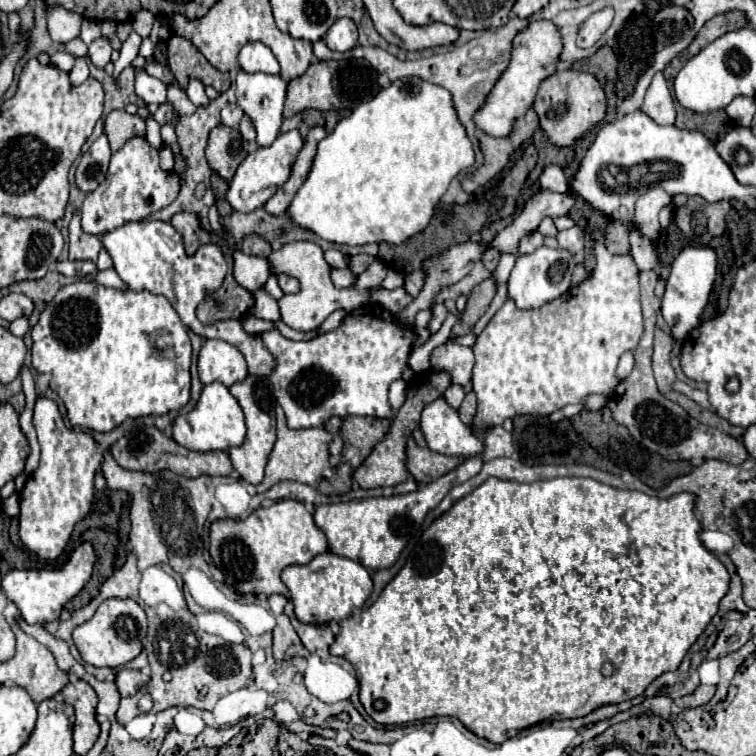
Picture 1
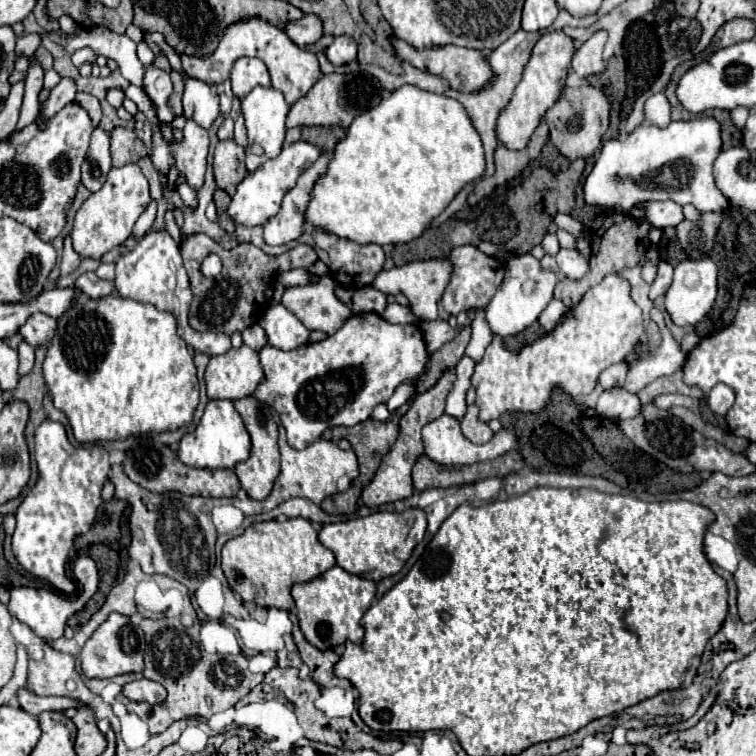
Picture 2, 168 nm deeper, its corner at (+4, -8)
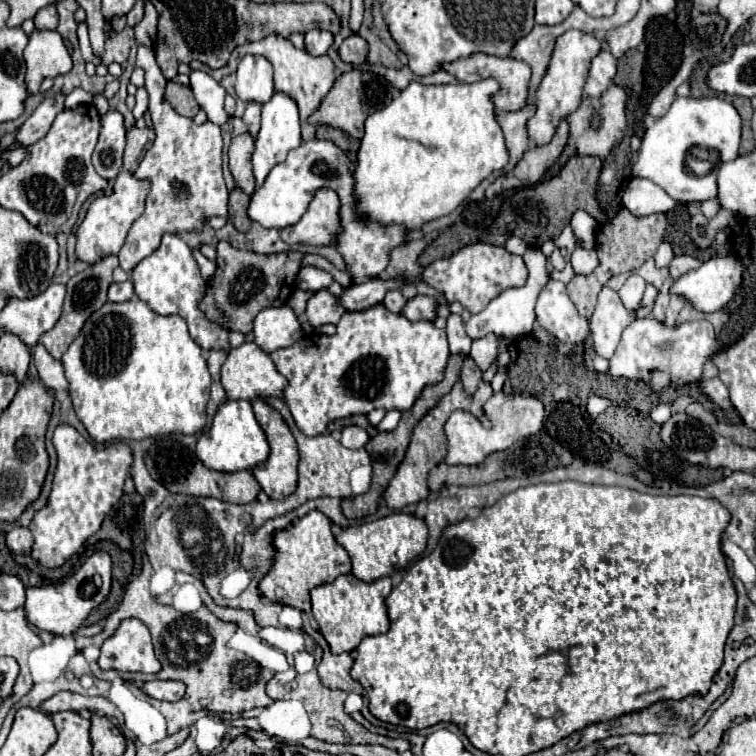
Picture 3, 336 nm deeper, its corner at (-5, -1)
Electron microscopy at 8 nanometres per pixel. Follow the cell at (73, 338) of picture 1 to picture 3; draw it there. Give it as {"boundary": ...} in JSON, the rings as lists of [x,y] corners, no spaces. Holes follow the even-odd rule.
{"boundary":[[[141,299],[125,303],[105,303],[95,311],[77,339],[61,357],[73,409],[93,441],[111,439],[145,439],[153,435],[183,433],[191,435],[205,427],[205,405],[209,401],[211,375],[201,347],[191,339],[181,315],[157,315]]]}

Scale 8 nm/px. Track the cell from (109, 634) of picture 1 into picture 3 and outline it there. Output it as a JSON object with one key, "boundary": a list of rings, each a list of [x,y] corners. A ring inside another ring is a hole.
{"boundary":[[[123,619],[117,631],[105,639],[99,655],[101,669],[157,673],[161,663],[153,653],[149,627],[139,619]]]}

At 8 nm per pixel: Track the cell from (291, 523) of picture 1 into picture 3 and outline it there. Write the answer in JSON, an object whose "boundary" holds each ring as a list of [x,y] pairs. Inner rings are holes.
{"boundary":[[[309,511],[303,519],[293,521],[289,527],[273,531],[271,545],[275,549],[273,567],[259,581],[259,593],[269,601],[297,607],[307,615],[311,615],[309,591],[313,587],[333,581],[337,575],[351,573],[351,559],[347,551],[337,545],[331,533],[331,519],[321,511]]]}

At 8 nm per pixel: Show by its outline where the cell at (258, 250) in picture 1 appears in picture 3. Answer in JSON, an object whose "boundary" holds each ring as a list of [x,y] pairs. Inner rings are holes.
{"boundary":[[[227,241],[217,243],[217,269],[207,281],[207,289],[199,305],[201,311],[209,321],[215,321],[225,329],[249,333],[253,329],[253,319],[261,309],[283,305],[291,297],[295,277],[301,267],[301,257],[303,255],[299,251],[261,255],[255,251],[235,249]]]}

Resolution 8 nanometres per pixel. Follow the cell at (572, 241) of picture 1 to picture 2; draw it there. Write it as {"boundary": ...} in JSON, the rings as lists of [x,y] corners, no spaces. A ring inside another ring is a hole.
{"boundary":[[[562,248],[556,254],[556,260],[558,260],[560,272],[570,280],[578,280],[588,272],[588,260],[578,250],[564,250]]]}

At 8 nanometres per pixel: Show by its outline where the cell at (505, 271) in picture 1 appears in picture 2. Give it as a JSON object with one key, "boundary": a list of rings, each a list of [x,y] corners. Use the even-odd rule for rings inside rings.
{"boundary":[[[484,308],[476,312],[476,318],[472,320],[472,338],[468,342],[466,348],[466,356],[470,356],[474,362],[480,362],[484,356],[484,350],[488,348],[488,344],[492,342],[492,330],[490,326],[484,322]]]}

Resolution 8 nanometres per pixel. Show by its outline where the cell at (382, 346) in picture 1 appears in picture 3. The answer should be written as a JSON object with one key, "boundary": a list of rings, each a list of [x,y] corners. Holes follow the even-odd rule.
{"boundary":[[[375,305],[365,311],[345,313],[333,337],[305,335],[295,345],[273,351],[271,359],[289,381],[283,389],[283,401],[297,427],[301,433],[317,437],[335,419],[367,415],[379,407],[387,411],[411,409],[425,385],[443,379],[449,343],[447,333],[431,321],[413,323],[403,315],[393,315],[383,305]]]}

